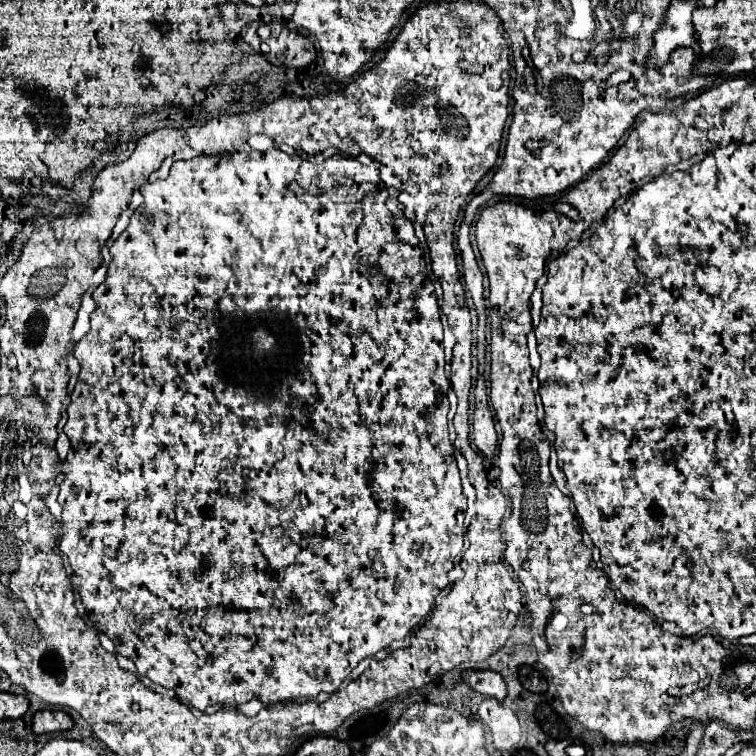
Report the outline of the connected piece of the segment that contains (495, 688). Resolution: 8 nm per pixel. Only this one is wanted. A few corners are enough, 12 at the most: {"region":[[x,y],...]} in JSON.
{"region":[[467,670],[463,682],[473,690],[497,698],[507,696],[501,674]]}

